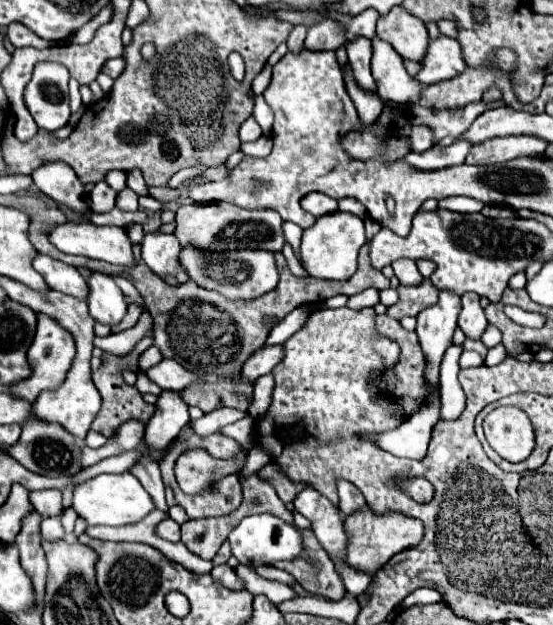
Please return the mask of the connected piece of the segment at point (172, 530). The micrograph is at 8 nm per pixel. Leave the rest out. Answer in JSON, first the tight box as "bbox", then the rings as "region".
{"bbox":[156,518,180,542],"region":[[[166,518],[156,526],[156,536],[164,538],[168,542],[178,542],[180,540],[180,526],[172,518]]]}

